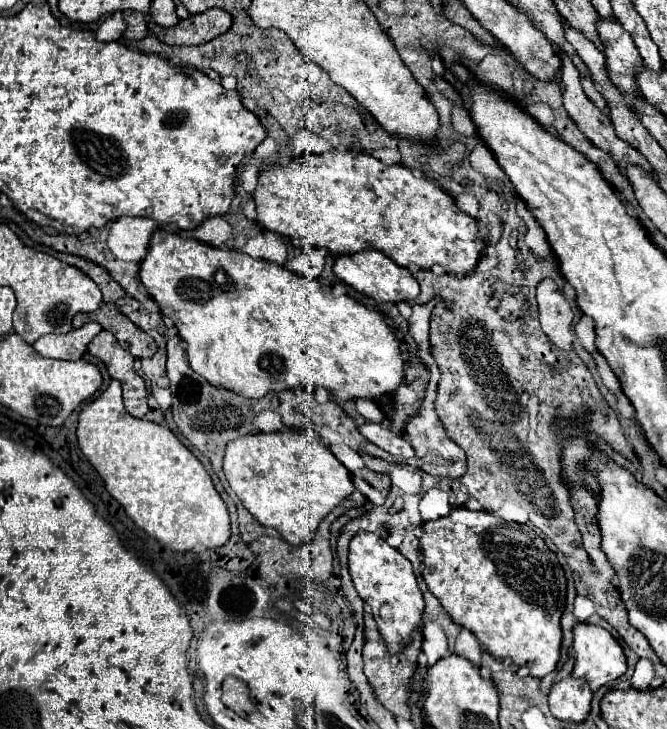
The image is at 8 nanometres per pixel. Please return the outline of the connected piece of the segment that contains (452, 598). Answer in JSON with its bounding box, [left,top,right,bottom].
[419,506,567,676]

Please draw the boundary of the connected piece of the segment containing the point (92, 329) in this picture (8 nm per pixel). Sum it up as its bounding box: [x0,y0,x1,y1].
[33,322,103,360]

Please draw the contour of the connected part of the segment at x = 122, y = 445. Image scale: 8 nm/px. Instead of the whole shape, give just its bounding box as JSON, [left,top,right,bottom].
[77,380,231,552]

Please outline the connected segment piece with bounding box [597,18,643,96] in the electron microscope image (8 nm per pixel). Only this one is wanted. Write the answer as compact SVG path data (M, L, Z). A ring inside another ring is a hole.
M599 18L597 32L605 48L607 74L611 82L631 96L637 94L639 86L635 84L635 70L641 66L643 60L631 36L617 22L617 18Z

